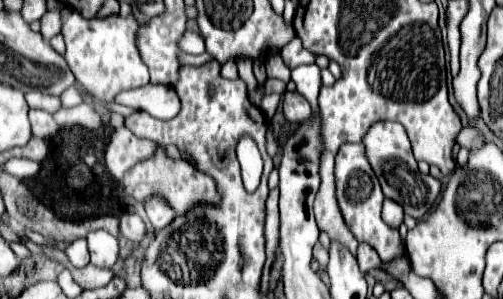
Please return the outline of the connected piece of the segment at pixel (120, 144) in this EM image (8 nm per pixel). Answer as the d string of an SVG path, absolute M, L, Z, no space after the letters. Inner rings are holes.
M115 129L105 147L107 173L115 181L121 181L125 171L131 169L143 157L149 157L149 153L153 153L153 149L155 149L155 145L151 141L133 137L127 129Z

